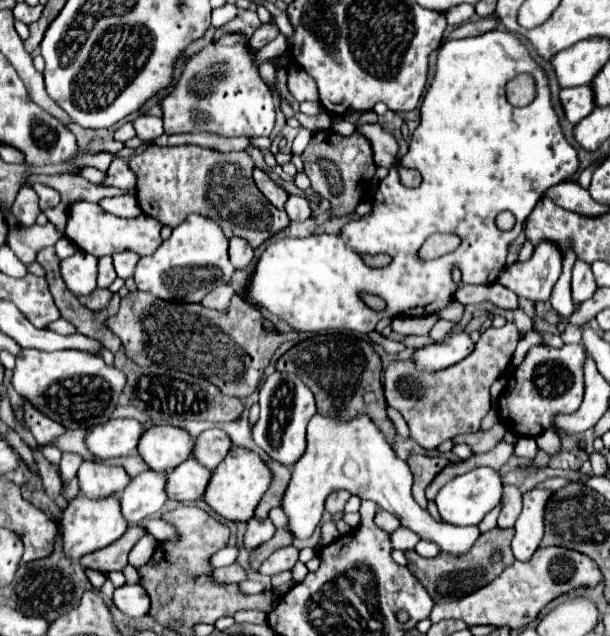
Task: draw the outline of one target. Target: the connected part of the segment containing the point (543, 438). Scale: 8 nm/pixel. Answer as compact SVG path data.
M547 430L537 437L537 439L535 437L537 446L544 450L550 457L560 451L560 438L555 432Z

